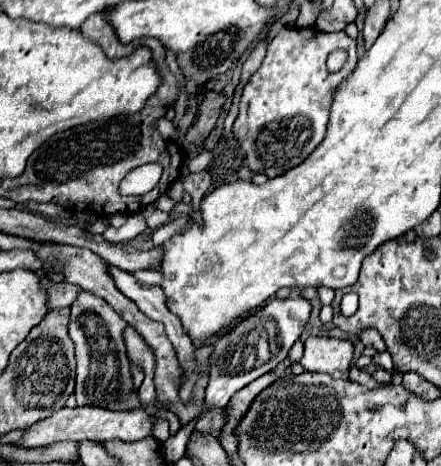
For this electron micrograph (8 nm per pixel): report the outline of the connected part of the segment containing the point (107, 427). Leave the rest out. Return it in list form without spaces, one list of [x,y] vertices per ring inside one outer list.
[[[82,406],[82,408],[62,408],[60,412],[54,412],[52,416],[48,416],[46,420],[40,420],[36,424],[32,424],[30,428],[24,430],[24,436],[20,442],[16,442],[16,446],[20,448],[44,448],[50,446],[54,442],[62,442],[62,440],[94,440],[94,442],[108,442],[114,438],[126,440],[126,442],[134,442],[134,440],[142,440],[146,436],[150,436],[154,420],[146,414],[146,410],[136,410],[136,412],[112,412],[112,410],[104,410],[104,408],[92,408],[92,406]]]

